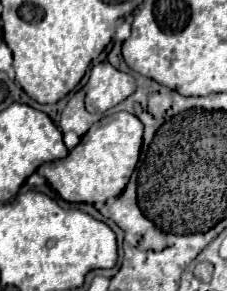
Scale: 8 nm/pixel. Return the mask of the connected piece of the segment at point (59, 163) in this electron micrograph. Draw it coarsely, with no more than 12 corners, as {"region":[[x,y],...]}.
{"region":[[129,112],[95,122],[69,156],[39,166],[67,202],[123,192],[143,124]]}

